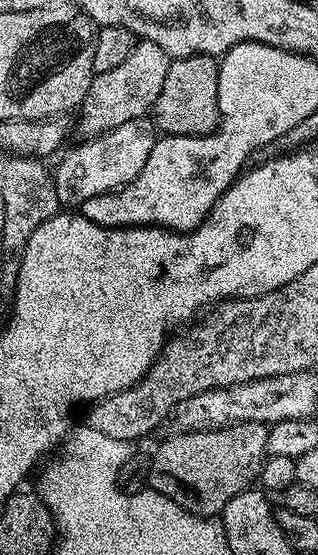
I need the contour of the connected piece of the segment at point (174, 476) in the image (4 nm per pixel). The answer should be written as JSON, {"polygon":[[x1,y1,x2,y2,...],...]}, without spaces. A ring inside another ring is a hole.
{"polygon":[[245,421,241,425,210,427,199,433,178,432,157,449,149,469,148,488,179,503,200,517,217,517,244,489,261,476,266,452,266,426]]}

